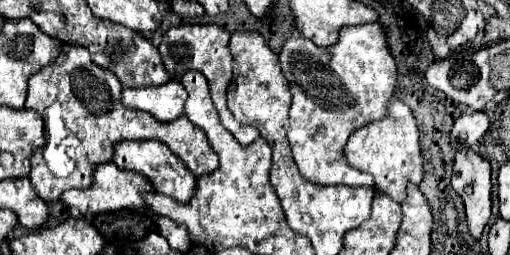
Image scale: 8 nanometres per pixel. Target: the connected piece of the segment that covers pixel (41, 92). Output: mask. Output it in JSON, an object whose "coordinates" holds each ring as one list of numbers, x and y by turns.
{"coordinates":[[69,44,63,46,63,52,51,64,43,66,29,78,25,108,43,116,47,140,41,148,43,164,31,164,29,180,45,202,57,202,69,188,89,188,93,184,93,168,111,162,113,148,121,140,159,140,167,144,195,176,211,174,219,166,219,158,215,156,205,132,187,116,161,124,149,112,125,108,121,104,121,90,123,86,117,76,93,64,87,48]]}

